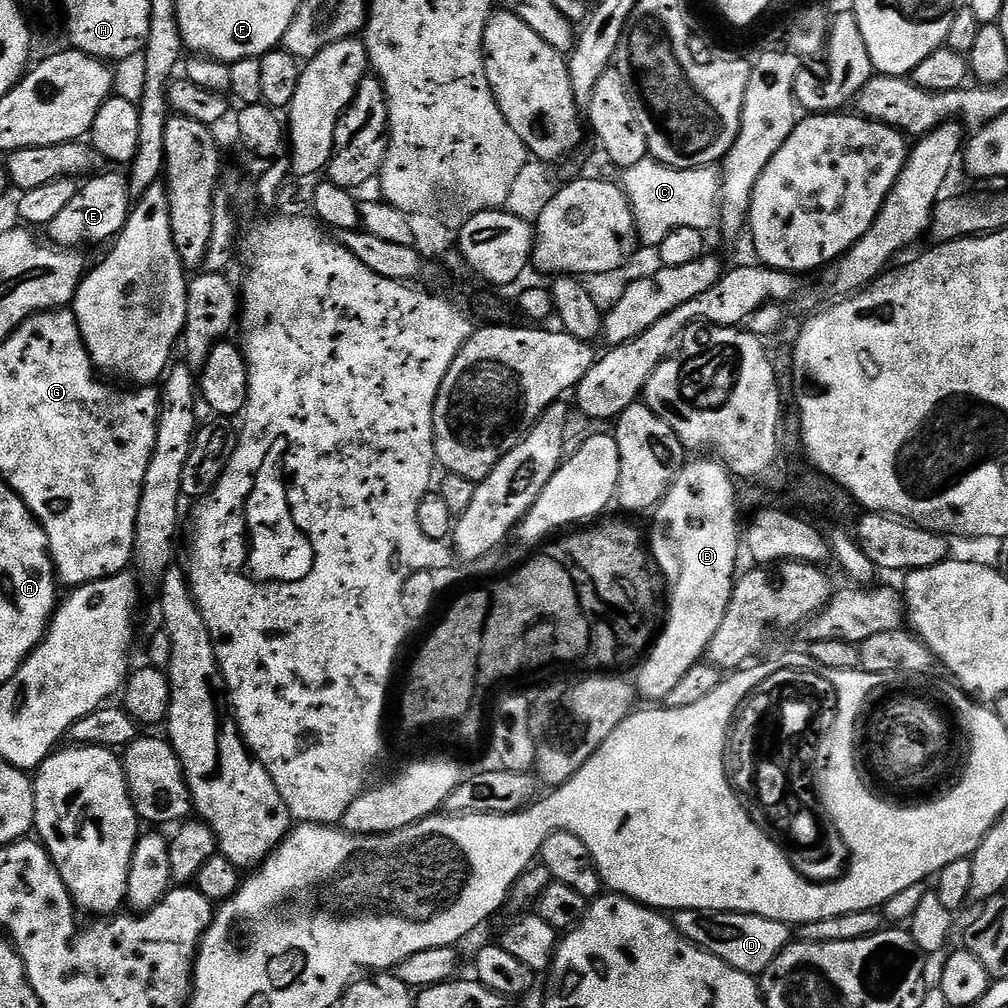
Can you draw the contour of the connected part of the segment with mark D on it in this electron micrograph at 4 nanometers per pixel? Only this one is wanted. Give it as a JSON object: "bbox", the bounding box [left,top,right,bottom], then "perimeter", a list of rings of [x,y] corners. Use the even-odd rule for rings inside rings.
{"bbox":[674,910,794,978],"perimeter":[[[680,910],[675,913],[674,923],[687,940],[753,978],[767,972],[774,958],[778,958],[778,954],[782,954],[782,950],[794,940],[793,929],[781,920],[749,912],[706,912],[701,915],[699,912]]]}

